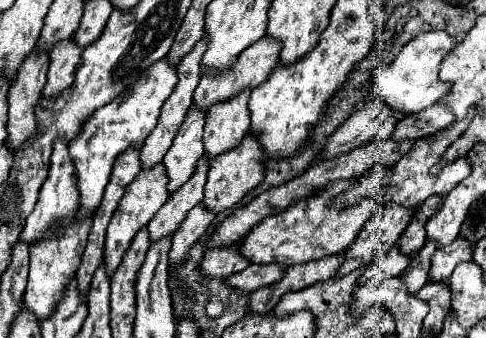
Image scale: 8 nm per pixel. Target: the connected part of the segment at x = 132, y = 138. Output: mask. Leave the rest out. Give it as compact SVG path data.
M160 59L142 75L142 79L138 79L132 85L132 89L128 91L128 95L124 99L120 99L120 101L116 99L116 101L96 109L90 115L90 119L84 123L82 135L76 137L74 141L70 141L68 151L70 151L70 159L74 161L76 189L80 195L80 207L76 213L78 223L92 219L94 213L98 211L98 205L102 201L102 193L110 179L110 171L112 171L116 157L130 147L142 147L144 139L152 133L152 129L158 121L158 115L160 115L160 107L170 97L176 81L178 81L176 69L170 67L166 59Z

